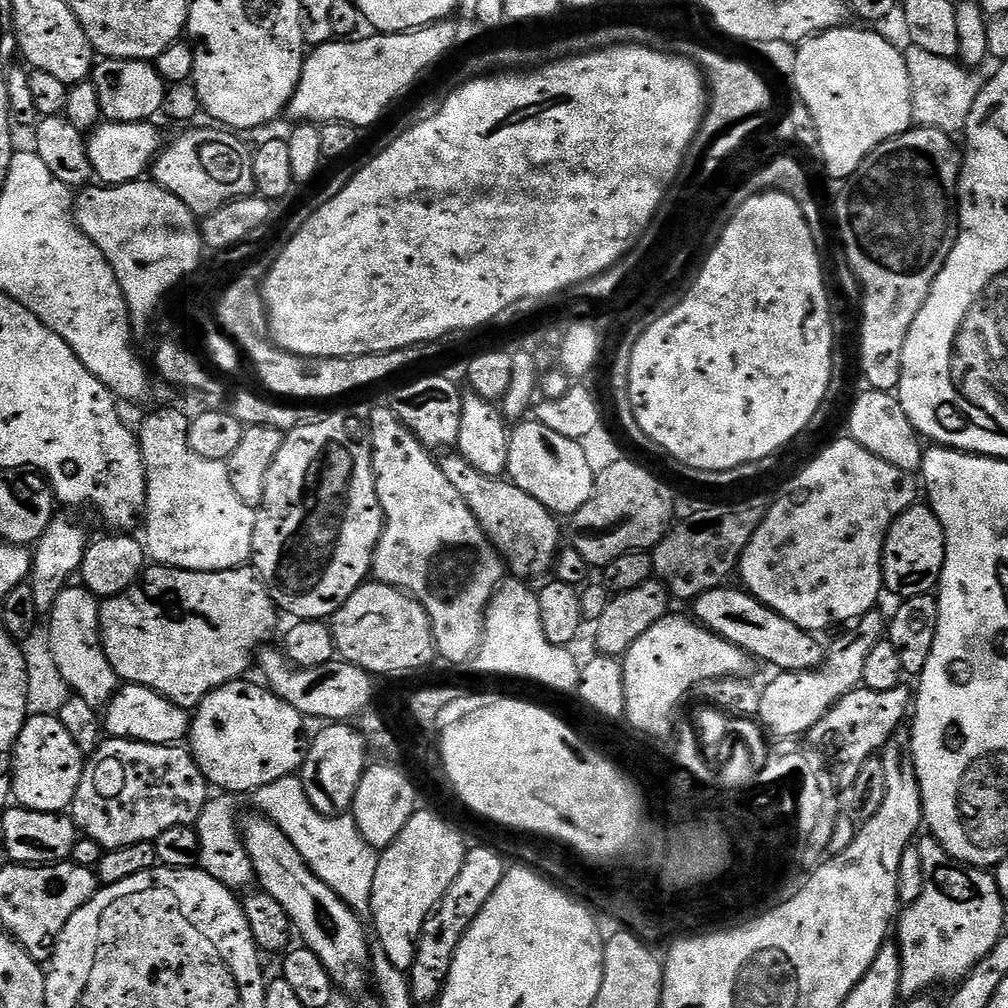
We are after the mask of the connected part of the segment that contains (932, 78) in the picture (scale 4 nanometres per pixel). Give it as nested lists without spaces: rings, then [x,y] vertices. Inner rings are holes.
[[[910,44],[903,53],[910,76],[913,123],[919,127],[940,129],[949,134],[961,133],[982,87],[982,80],[976,76],[978,74],[955,59],[938,58],[937,55],[927,53],[922,47]]]

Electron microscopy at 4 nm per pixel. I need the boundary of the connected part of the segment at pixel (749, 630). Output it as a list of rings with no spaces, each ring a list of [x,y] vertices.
[[[721,586],[702,594],[694,601],[694,619],[703,628],[708,628],[715,636],[741,648],[749,657],[761,660],[764,664],[773,664],[780,672],[811,672],[820,666],[825,649],[815,635],[803,632],[792,622],[786,622],[774,610],[770,610],[747,591],[739,587]]]

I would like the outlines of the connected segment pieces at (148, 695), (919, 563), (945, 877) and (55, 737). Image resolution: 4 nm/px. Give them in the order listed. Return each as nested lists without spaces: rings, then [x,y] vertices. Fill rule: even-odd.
[[[125,683],[117,687],[102,712],[102,728],[109,737],[118,740],[137,740],[143,744],[176,746],[187,737],[190,716],[183,708],[167,700],[160,692],[141,684]]]
[[[917,502],[907,508],[902,515],[888,527],[884,539],[884,553],[882,554],[882,570],[884,571],[884,588],[892,591],[896,598],[909,600],[915,596],[927,596],[940,583],[940,571],[944,565],[944,531],[936,515],[927,503]]]
[[[930,834],[921,835],[915,841],[914,847],[918,850],[918,854],[922,854],[922,870],[924,871],[922,894],[918,894],[916,901],[907,905],[899,913],[898,923],[894,928],[895,935],[896,932],[900,935],[900,940],[898,939],[900,994],[904,998],[923,996],[932,990],[928,988],[934,987],[935,984],[952,986],[963,980],[973,966],[982,962],[982,958],[986,958],[990,950],[994,950],[994,946],[1006,932],[1004,928],[1006,900],[1000,895],[996,877],[991,871],[973,868],[970,864],[960,864]]]
[[[59,715],[31,716],[24,721],[22,730],[16,739],[16,746],[12,749],[12,762],[10,771],[12,774],[11,799],[21,808],[29,808],[35,812],[64,812],[71,809],[72,799],[80,785],[80,779],[84,773],[86,763],[85,753],[70,738],[66,726],[62,726]]]

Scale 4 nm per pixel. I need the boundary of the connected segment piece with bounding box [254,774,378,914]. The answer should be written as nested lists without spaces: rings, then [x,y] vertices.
[[[299,775],[278,778],[278,782],[270,782],[270,786],[262,786],[254,793],[255,811],[273,820],[294,842],[294,850],[302,854],[306,866],[319,880],[326,882],[346,902],[346,906],[357,914],[369,911],[372,903],[374,874],[376,873],[377,853],[369,848],[368,843],[356,825],[351,814],[342,816],[323,816],[310,806]]]

